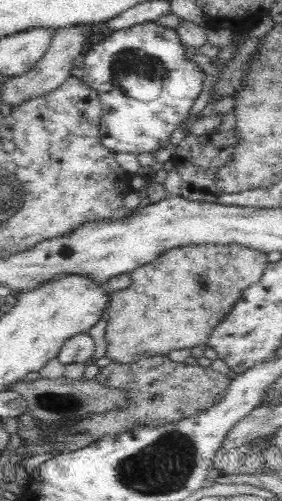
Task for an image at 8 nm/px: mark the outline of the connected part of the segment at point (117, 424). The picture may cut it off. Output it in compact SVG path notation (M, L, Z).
M167 356L141 358L128 364L111 362L107 366L99 367L93 380L109 388L125 390L131 398L131 405L103 413L87 413L83 417L59 423L38 423L27 409L17 415L16 433L21 439L21 446L26 447L26 456L51 454L53 457L83 449L105 436L114 438L121 432L130 432L137 427L156 428L192 418L218 404L230 384L227 375L221 375L211 366L188 365L185 362L172 361Z

